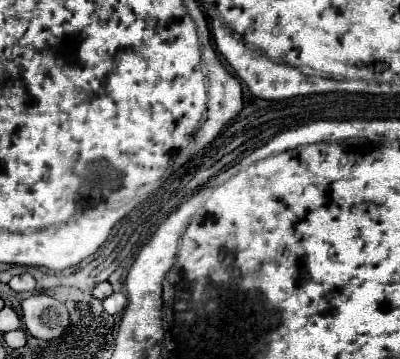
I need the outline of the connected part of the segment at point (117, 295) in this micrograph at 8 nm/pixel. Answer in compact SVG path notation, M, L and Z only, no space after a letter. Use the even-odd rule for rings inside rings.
M120 290L112 292L112 294L104 300L104 310L106 310L108 314L120 314L120 312L124 310L124 306L126 306L126 296L124 296Z

